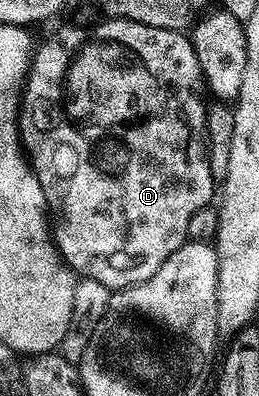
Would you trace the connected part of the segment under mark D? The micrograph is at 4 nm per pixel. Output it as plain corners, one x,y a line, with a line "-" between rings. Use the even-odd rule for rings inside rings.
104,19
84,39
76,27
64,27
52,35
44,44
35,48
32,66
26,86
22,92
20,109
20,141
32,165
32,172
42,185
42,193
48,202
50,230
56,247
65,263
77,276
102,281
109,289
133,287
158,273
175,256
182,244
189,242
190,217
198,209
209,206
214,199
214,180
210,173
208,144
204,130
206,110
206,84
200,71
198,57
192,48
191,38
185,32
170,29
154,29
154,25
138,25
138,21
125,19

